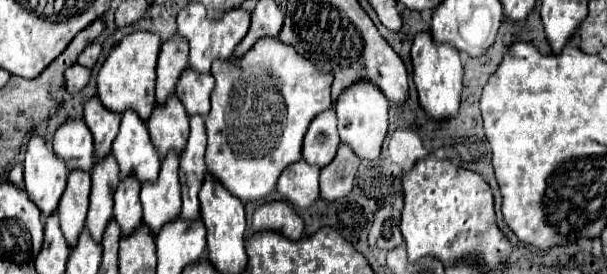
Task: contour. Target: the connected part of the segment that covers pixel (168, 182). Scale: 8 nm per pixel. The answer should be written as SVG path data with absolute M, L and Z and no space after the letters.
M174 153L162 161L158 181L142 185L140 201L144 207L144 225L152 235L156 235L166 223L178 219L182 201L178 183L178 159Z

